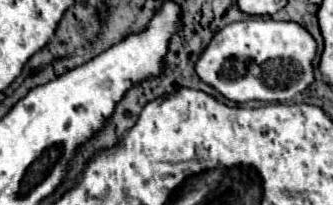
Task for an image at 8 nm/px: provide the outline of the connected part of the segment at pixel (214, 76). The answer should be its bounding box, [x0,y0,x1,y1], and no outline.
[197,18,317,102]

